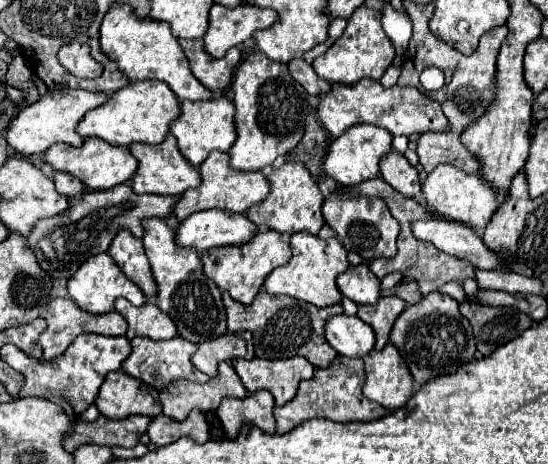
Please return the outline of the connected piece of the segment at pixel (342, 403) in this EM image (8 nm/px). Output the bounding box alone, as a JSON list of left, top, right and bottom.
[273,356,387,434]

